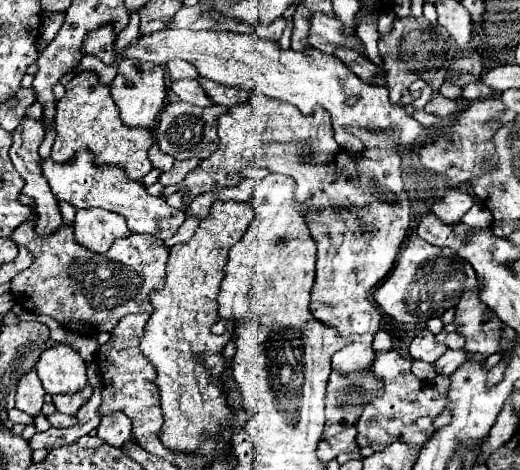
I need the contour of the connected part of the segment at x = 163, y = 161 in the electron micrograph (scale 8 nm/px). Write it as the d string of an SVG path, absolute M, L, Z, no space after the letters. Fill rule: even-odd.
M156 143L149 148L149 160L153 162L153 168L159 168L159 170L169 170L173 166L173 162L175 162L175 158L161 152Z

